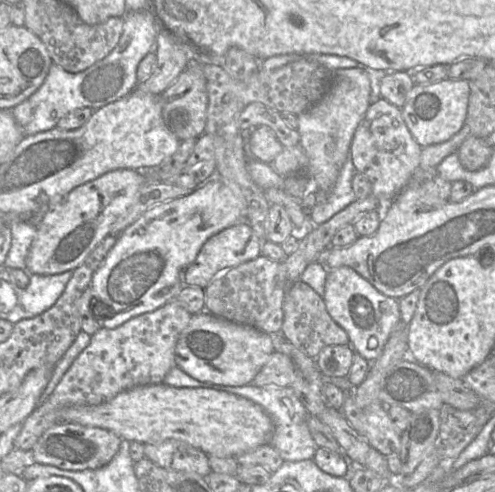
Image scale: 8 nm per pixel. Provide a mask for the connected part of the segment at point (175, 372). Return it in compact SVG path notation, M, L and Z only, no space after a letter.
M177 366L170 369L164 378L163 383L177 388L190 387L213 389L217 391L229 392L231 394L249 399L260 405L270 416L273 423L273 434L270 444L279 452L284 461L298 462L313 459L314 457L318 446L312 438L308 428L308 420L311 414L297 398L294 390L290 386L257 387L250 384L246 386L223 386L219 384L206 383L194 379Z

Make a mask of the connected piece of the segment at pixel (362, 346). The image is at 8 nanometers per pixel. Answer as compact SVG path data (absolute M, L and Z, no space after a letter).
M328 269L323 296L328 313L350 339L352 349L369 362L378 359L393 330L401 322L399 300L380 293L354 269Z

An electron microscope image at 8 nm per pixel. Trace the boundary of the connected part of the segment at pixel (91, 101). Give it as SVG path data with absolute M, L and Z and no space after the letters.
M150 10L129 11L124 15L121 37L114 49L102 60L78 73L66 71L52 63L43 84L30 97L11 109L25 135L57 127L61 118L75 109L99 109L128 95L138 84L136 70L141 60L154 50L161 23Z

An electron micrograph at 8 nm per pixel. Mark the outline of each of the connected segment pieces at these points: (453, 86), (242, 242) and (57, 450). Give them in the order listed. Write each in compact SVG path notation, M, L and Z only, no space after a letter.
M445 78L433 84L414 85L401 108L403 119L416 142L423 148L449 140L465 125L470 84L468 80Z
M245 220L240 221L209 238L196 259L182 274L183 285L205 289L220 274L261 255L262 241Z
M57 423L47 429L33 447L34 461L63 470L97 469L108 464L117 454L122 439L115 433L98 427L77 423Z

